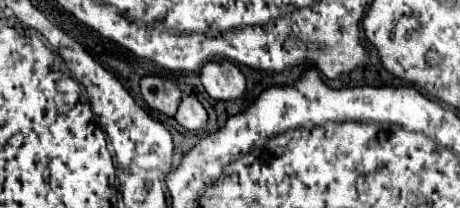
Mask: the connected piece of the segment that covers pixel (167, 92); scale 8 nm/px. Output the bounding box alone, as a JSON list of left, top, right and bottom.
[140,75,182,117]

